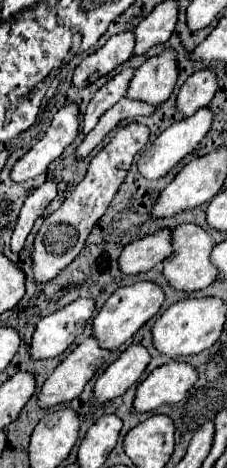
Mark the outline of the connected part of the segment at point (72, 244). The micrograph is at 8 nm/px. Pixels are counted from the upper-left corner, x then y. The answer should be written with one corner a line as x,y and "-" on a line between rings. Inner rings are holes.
128,123
126,127
118,129
110,143
90,161
88,173
70,193
70,197
60,205
58,211
48,215
34,239
34,279
38,283
54,279
66,265
70,265
78,253
82,251
90,231
94,229
96,221
106,213
110,201
114,199
116,191
120,189
136,153
148,143
150,129
142,123

